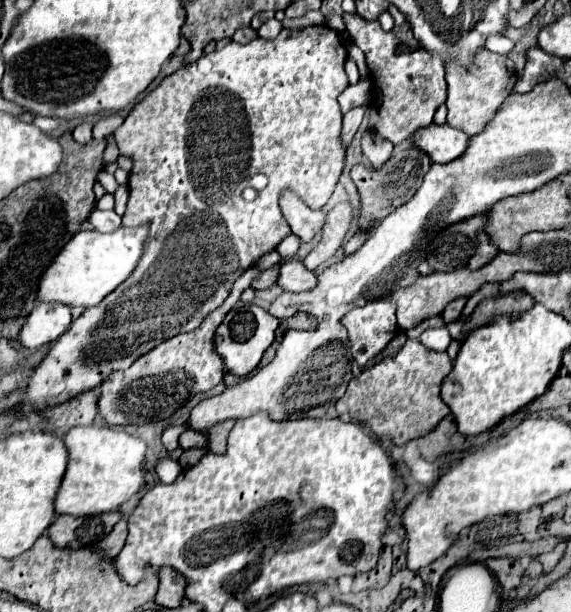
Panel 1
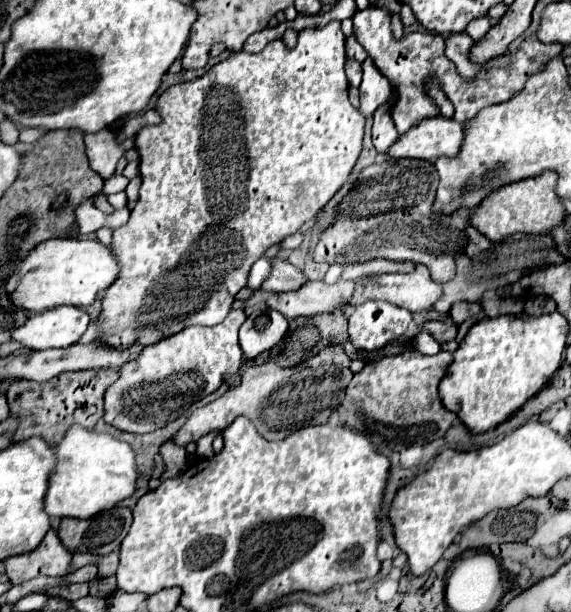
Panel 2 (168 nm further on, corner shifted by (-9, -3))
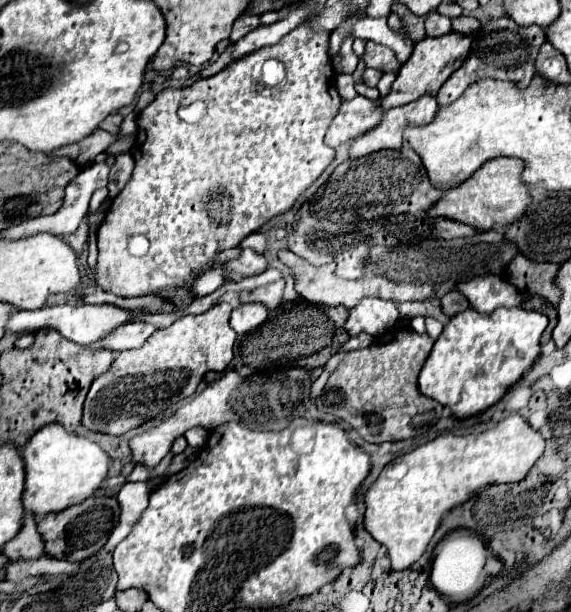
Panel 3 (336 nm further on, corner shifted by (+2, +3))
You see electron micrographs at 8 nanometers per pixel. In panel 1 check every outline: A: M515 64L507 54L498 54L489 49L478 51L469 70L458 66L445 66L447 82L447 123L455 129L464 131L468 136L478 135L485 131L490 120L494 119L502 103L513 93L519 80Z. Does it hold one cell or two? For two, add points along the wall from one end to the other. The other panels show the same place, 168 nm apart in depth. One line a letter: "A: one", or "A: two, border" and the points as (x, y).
A: one

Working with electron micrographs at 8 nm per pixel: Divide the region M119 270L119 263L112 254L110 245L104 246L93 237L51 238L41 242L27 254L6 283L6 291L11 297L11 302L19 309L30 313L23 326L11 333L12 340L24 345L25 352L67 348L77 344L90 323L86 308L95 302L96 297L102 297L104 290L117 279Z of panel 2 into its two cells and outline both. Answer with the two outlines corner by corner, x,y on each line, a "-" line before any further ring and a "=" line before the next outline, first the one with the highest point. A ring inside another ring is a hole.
80,237
51,238
35,246
27,257
16,267
6,283
6,291
11,297
11,302
21,310
28,313
43,312
58,306
71,305
86,309
95,302
96,297
102,297
104,290
117,279
120,266
116,261
110,245
104,246
95,238
86,239
=
63,305
30,313
23,326
11,333
11,338
24,345
25,352
67,348
79,342
89,323
86,309

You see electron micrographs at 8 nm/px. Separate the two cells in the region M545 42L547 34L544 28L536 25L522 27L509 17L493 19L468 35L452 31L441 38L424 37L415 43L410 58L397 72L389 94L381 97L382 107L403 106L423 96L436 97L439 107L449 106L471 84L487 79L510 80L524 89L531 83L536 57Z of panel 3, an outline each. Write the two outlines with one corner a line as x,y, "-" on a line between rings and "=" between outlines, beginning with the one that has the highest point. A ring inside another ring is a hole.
509,17
491,20
477,30
468,58
448,77
435,96
437,104
439,107
449,106
456,102
456,99
462,96
471,84
487,79
510,80
523,89
528,87
535,73
536,57
545,42
547,42
547,34
540,26
522,27
=
452,31
441,38
424,37
422,41
415,43
410,58
397,72
389,94
381,97
382,107
390,109
403,106
423,96
435,97
448,77
464,64
476,36
477,31
468,33
468,35
460,35
460,32

